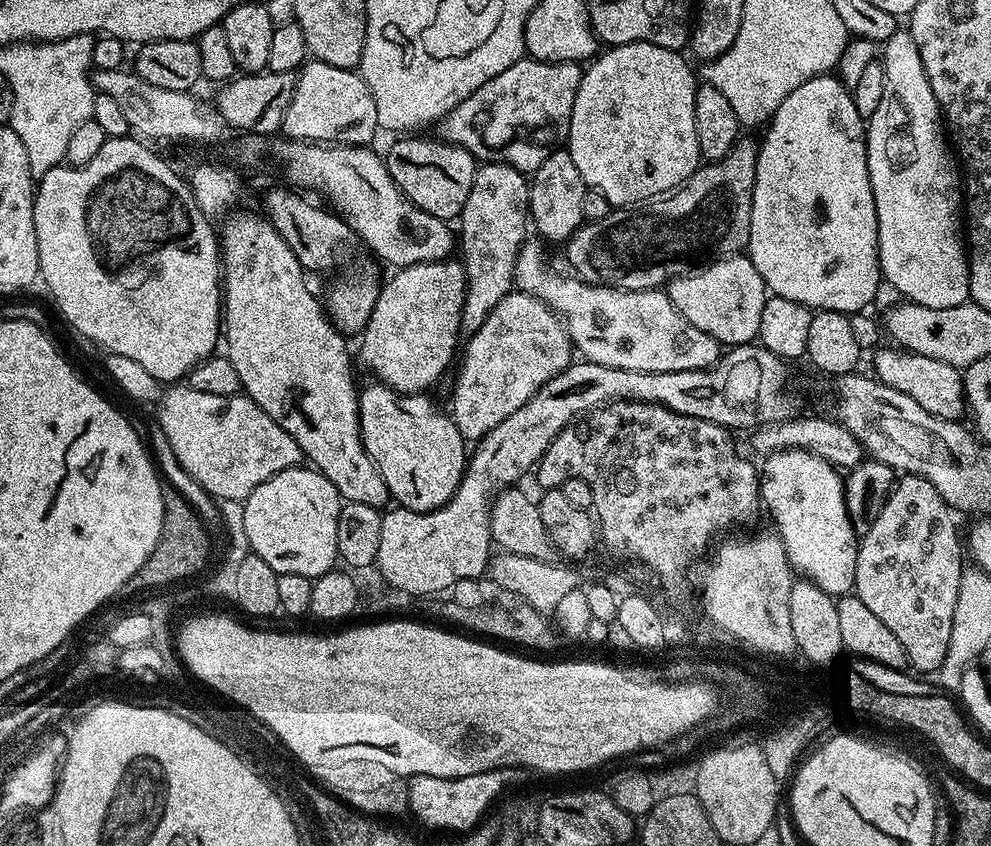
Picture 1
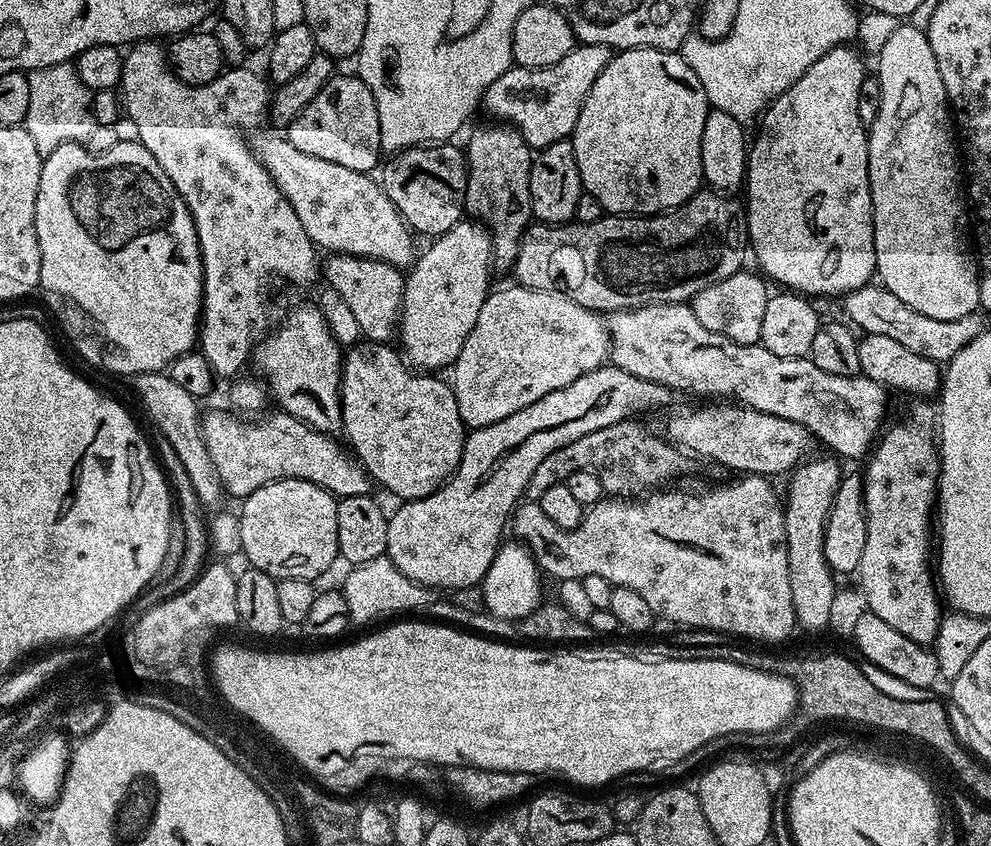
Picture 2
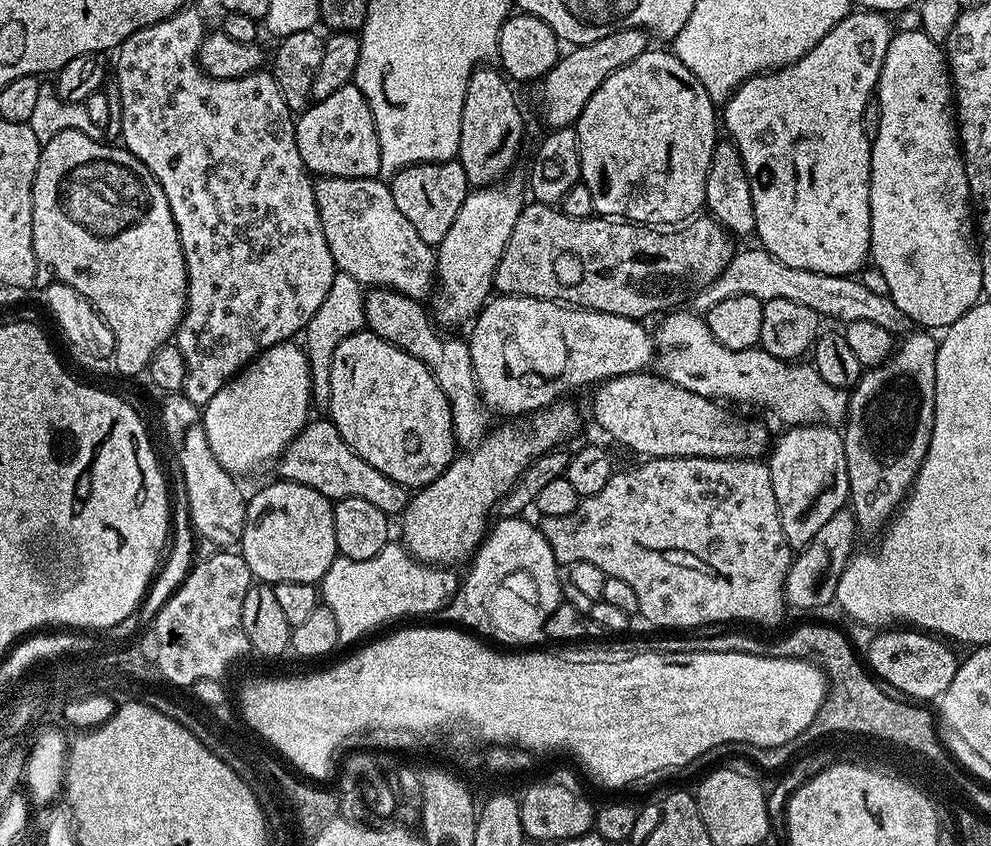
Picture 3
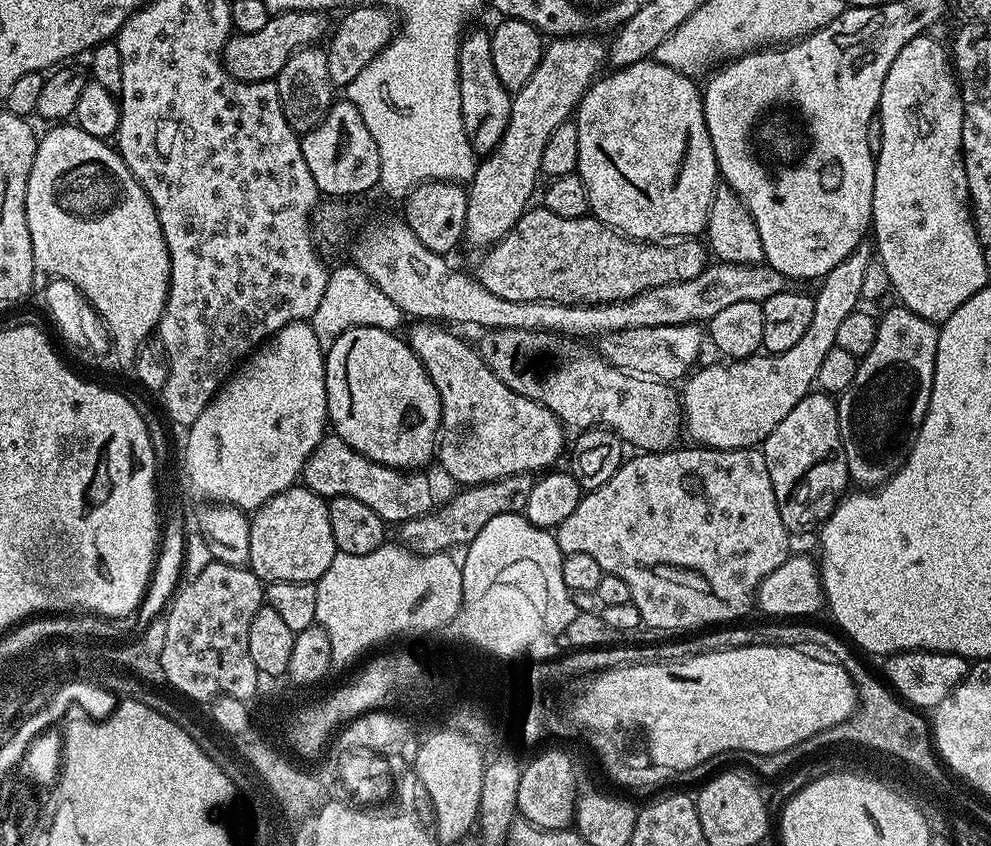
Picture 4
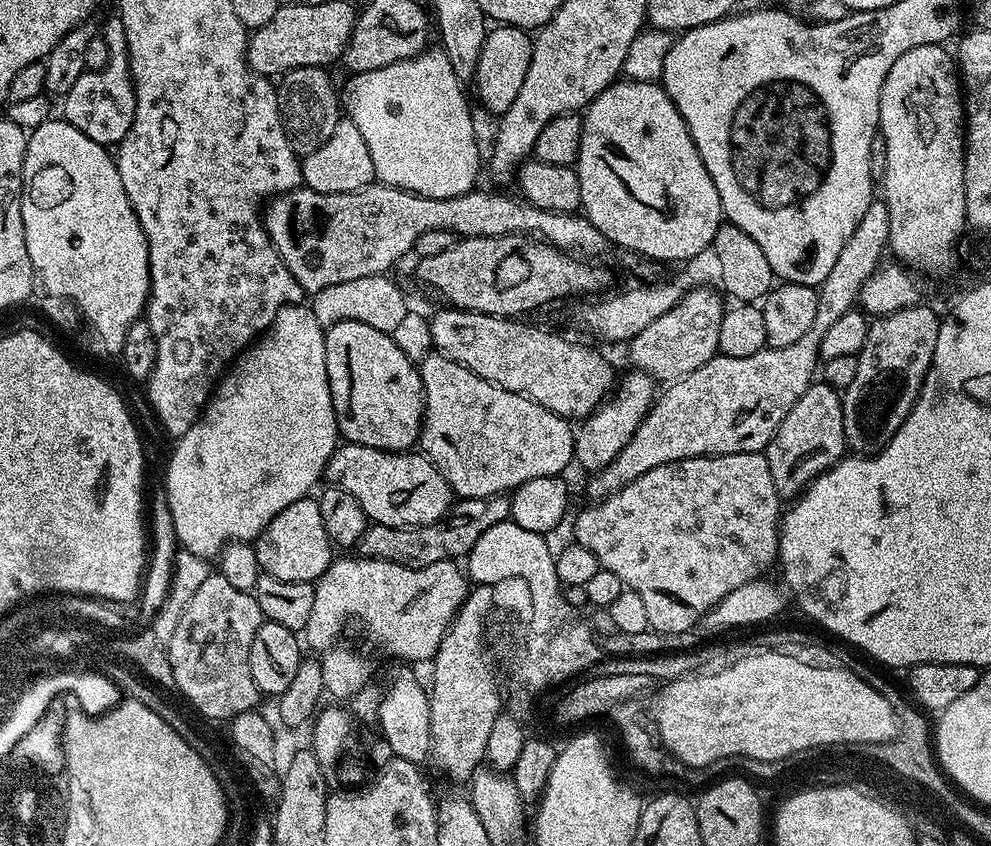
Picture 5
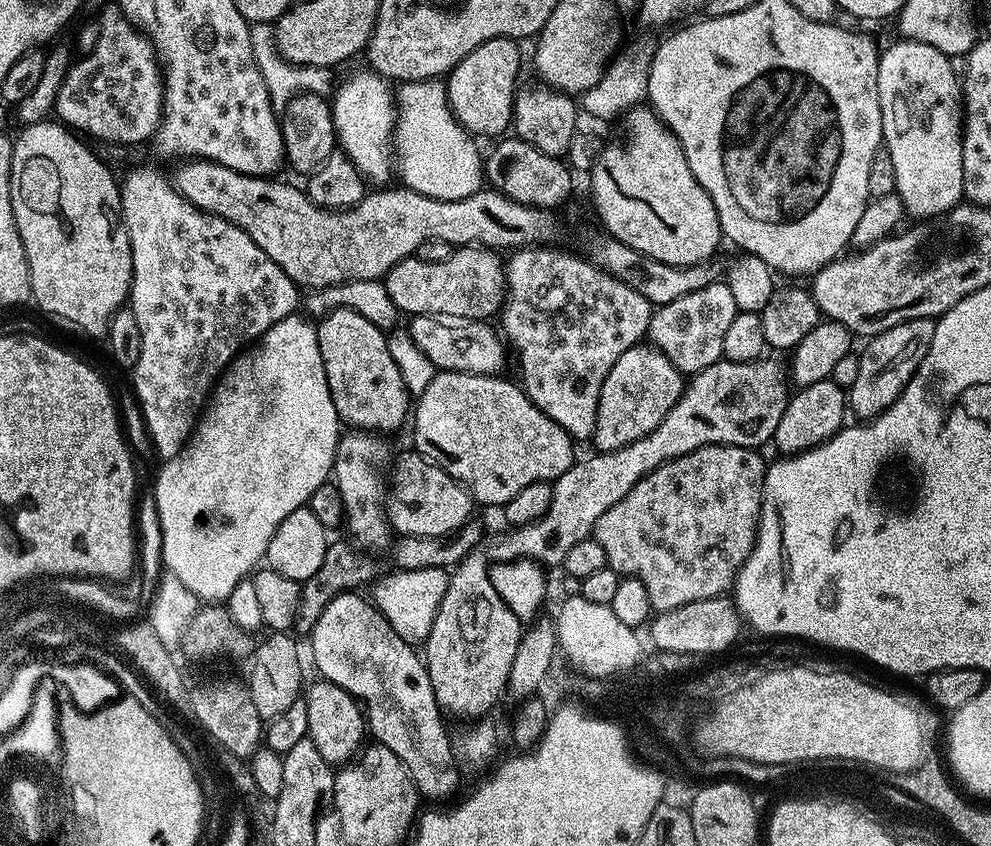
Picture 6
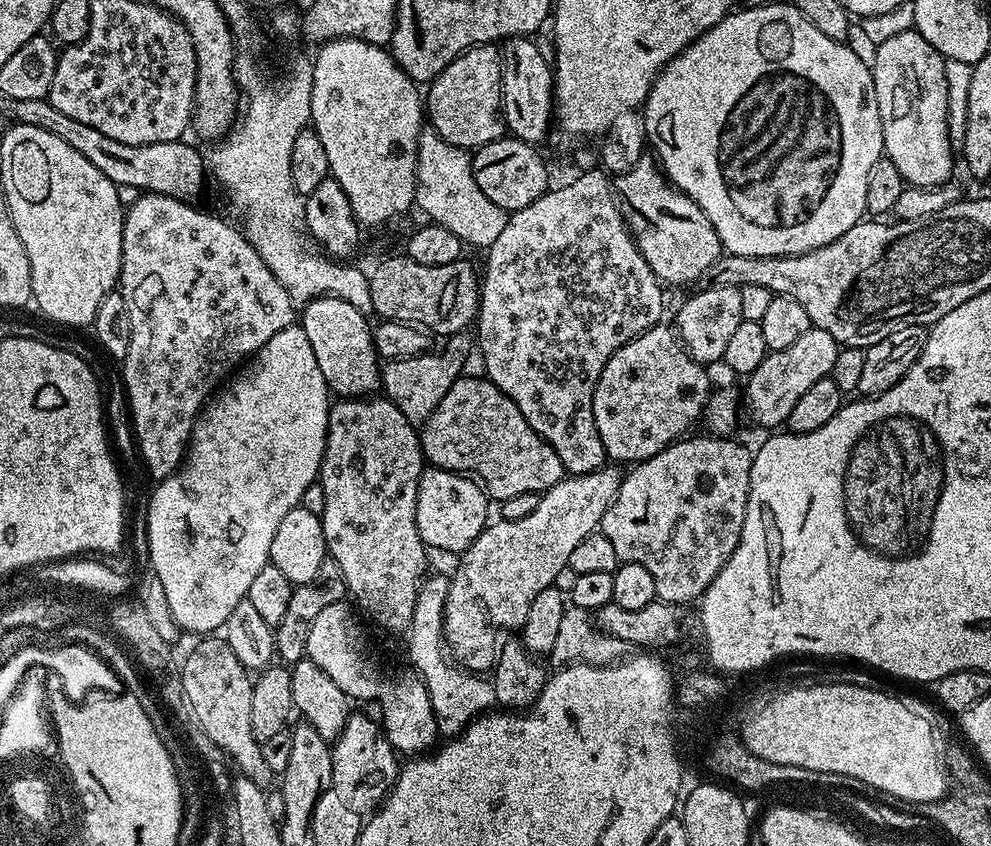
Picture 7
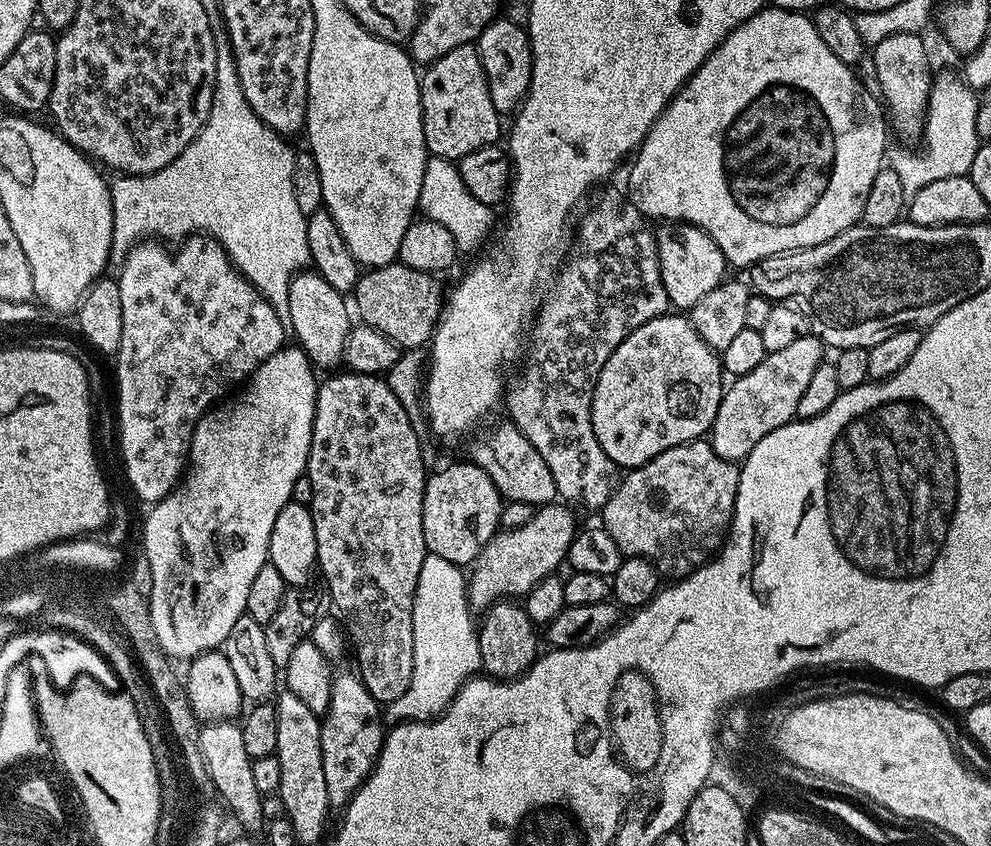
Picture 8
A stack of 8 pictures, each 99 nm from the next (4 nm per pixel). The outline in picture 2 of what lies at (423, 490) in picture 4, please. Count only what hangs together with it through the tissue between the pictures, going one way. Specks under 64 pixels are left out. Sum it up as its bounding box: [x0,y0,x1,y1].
[200,411,373,498]

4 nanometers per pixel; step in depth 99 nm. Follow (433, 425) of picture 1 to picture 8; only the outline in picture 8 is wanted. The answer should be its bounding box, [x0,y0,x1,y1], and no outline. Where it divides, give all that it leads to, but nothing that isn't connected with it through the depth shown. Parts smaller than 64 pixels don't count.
[288,270,350,369]

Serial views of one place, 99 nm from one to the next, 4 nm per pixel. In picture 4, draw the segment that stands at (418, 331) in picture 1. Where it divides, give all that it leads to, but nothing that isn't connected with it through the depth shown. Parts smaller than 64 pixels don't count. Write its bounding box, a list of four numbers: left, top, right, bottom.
[464,34,606,250]

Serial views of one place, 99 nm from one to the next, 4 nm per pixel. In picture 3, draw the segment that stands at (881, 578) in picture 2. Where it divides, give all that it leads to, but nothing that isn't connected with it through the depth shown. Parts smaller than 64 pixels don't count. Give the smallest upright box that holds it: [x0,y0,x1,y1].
[842,331,938,533]

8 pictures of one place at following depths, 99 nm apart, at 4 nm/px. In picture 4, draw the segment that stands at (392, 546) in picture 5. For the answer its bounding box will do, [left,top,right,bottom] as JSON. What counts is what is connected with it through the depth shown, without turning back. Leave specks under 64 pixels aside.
[395,472,537,555]

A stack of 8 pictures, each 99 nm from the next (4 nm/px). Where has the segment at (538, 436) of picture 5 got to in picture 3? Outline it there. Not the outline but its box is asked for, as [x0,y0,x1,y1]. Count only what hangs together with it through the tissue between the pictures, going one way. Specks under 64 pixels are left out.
[364,287,490,449]

